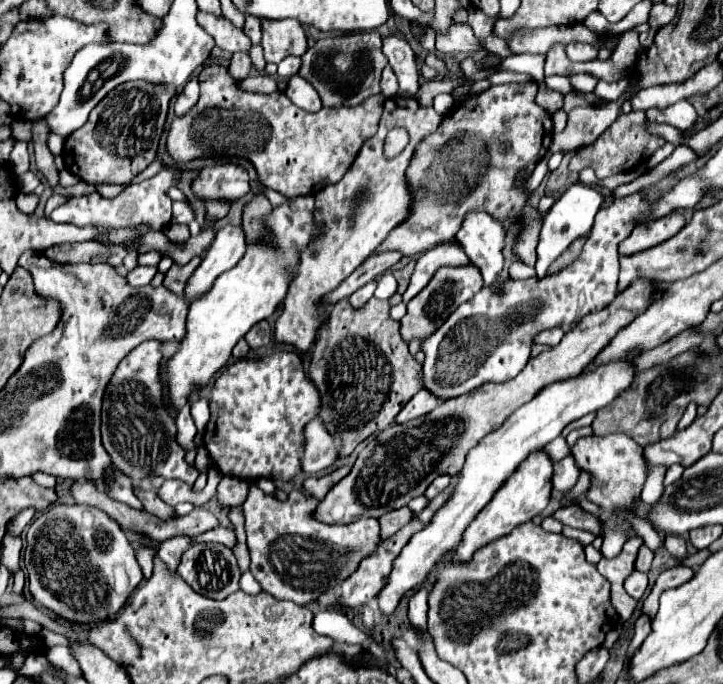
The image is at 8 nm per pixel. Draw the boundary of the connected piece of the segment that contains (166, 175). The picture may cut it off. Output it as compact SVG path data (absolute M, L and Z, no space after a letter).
M161 169L155 177L123 189L117 197L105 199L99 193L89 193L83 197L71 197L65 205L51 213L53 223L73 223L73 225L99 225L99 227L129 227L129 225L151 225L153 231L161 231L171 221L171 199L165 195L169 187L179 181L179 171Z

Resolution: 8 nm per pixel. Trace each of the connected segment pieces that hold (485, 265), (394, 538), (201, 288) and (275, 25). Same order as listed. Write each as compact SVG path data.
M469 211L457 233L457 241L467 257L479 267L483 287L491 285L503 269L503 247L507 229L485 211Z
M449 485L449 487L447 487L443 493L439 493L433 501L429 501L429 505L427 505L421 513L417 513L403 529L399 529L399 531L397 531L395 535L391 535L389 539L381 541L381 545L379 545L369 557L365 557L365 561L361 561L359 569L357 569L349 579L345 579L345 581L341 583L341 589L343 589L341 601L343 601L343 605L361 607L361 605L365 605L365 603L369 603L371 599L377 597L377 593L383 589L383 585L385 585L385 581L387 581L387 577L389 577L389 573L391 573L391 569L393 569L393 561L399 557L401 549L409 543L409 539L411 539L417 531L421 531L425 525L429 525L429 521L433 519L433 513L437 513L437 509L441 509L441 505L445 505L445 501L449 499L449 493L451 493L451 491L453 491L453 485Z
M225 225L225 227L221 227L217 231L215 241L211 243L207 253L203 255L201 265L191 275L183 297L189 303L193 303L199 295L209 291L213 281L221 273L225 273L231 267L235 267L241 261L243 255L245 255L245 231L243 231L243 227L241 225Z
M283 19L283 21L263 21L263 39L261 45L265 49L265 61L279 63L289 55L301 57L307 51L307 35L299 21Z

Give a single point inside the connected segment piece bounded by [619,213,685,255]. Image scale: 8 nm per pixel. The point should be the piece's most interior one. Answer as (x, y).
(642, 237)

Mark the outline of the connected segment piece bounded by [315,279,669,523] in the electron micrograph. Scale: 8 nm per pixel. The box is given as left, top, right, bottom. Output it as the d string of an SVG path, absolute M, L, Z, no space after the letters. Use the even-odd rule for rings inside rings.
M633 281L625 291L617 293L613 305L607 305L601 309L601 313L589 313L589 317L583 317L581 325L575 325L571 331L567 331L557 347L531 357L529 365L525 365L525 369L515 379L505 383L485 383L471 393L441 403L425 417L403 425L391 425L389 429L381 431L357 455L351 473L341 479L319 503L315 517L323 523L351 523L361 517L381 517L423 495L435 477L455 477L461 471L469 449L473 449L481 437L493 429L499 429L509 413L513 413L517 405L525 405L525 401L529 401L533 393L539 393L541 387L581 375L585 365L589 365L589 361L593 361L593 357L601 353L601 349L605 349L605 345L609 345L609 341L613 341L613 337L627 323L641 315L657 295L665 293L667 287L669 283L663 281Z

